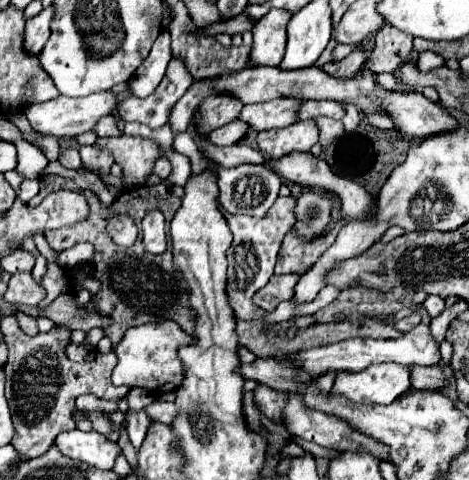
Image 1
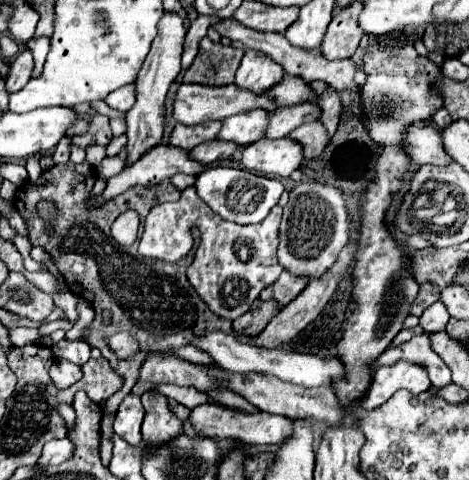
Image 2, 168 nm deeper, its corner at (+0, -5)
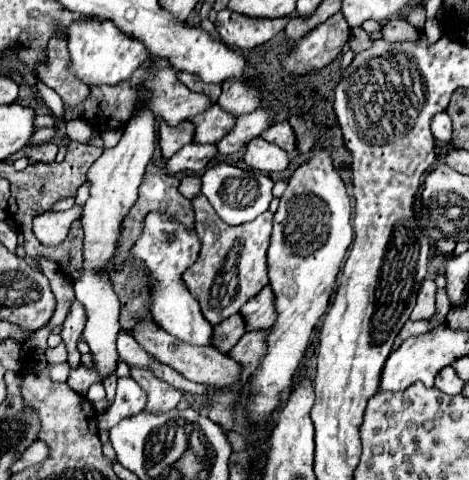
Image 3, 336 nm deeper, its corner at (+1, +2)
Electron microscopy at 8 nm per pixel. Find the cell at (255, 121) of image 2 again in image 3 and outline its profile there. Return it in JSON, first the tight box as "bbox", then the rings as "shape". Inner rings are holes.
{"bbox":[190,104,238,144],"shape":[[[212,104],[212,108],[208,108],[204,114],[192,116],[190,120],[196,124],[194,142],[216,144],[232,130],[232,124],[236,124],[238,118],[228,116],[228,112],[224,112],[224,108],[220,108],[218,104]]]}

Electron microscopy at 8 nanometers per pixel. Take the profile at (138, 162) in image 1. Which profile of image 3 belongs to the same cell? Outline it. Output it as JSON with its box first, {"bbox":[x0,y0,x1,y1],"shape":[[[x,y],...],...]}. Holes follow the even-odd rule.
{"bbox":[34,206,82,246],"shape":[[[74,206],[66,212],[42,212],[34,218],[34,234],[44,246],[62,244],[68,236],[70,224],[82,216],[82,206]]]}

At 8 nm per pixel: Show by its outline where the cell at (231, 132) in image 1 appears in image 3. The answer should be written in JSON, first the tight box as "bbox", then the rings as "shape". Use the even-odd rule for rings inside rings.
{"bbox":[166,142,216,174],"shape":[[[190,142],[184,148],[180,148],[172,160],[166,162],[168,174],[178,174],[182,170],[190,170],[190,172],[202,172],[206,168],[206,164],[216,156],[216,146],[214,144],[196,144]]]}

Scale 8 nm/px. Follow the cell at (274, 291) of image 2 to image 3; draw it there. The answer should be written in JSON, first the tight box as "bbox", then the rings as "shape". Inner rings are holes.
{"bbox":[240,286,276,330],"shape":[[[270,286],[262,288],[254,300],[248,300],[244,308],[240,310],[246,322],[246,330],[262,330],[270,328],[276,320],[276,298]]]}

